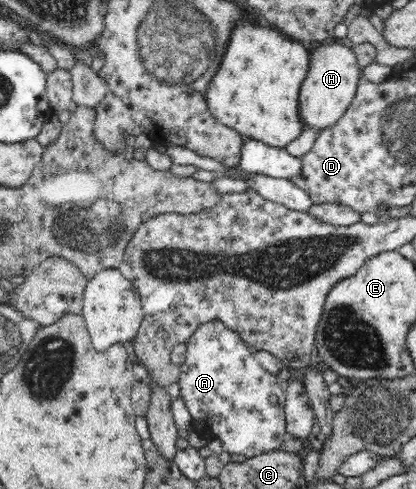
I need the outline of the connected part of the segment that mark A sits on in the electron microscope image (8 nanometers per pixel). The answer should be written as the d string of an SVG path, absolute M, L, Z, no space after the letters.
M211 321L199 325L191 335L187 342L186 359L179 366L179 397L190 412L191 429L206 444L218 439L223 451L230 456L243 455L252 458L276 451L281 447L287 434L285 390L282 381L277 375L262 367L254 358L254 353L255 350L230 327L220 321Z

